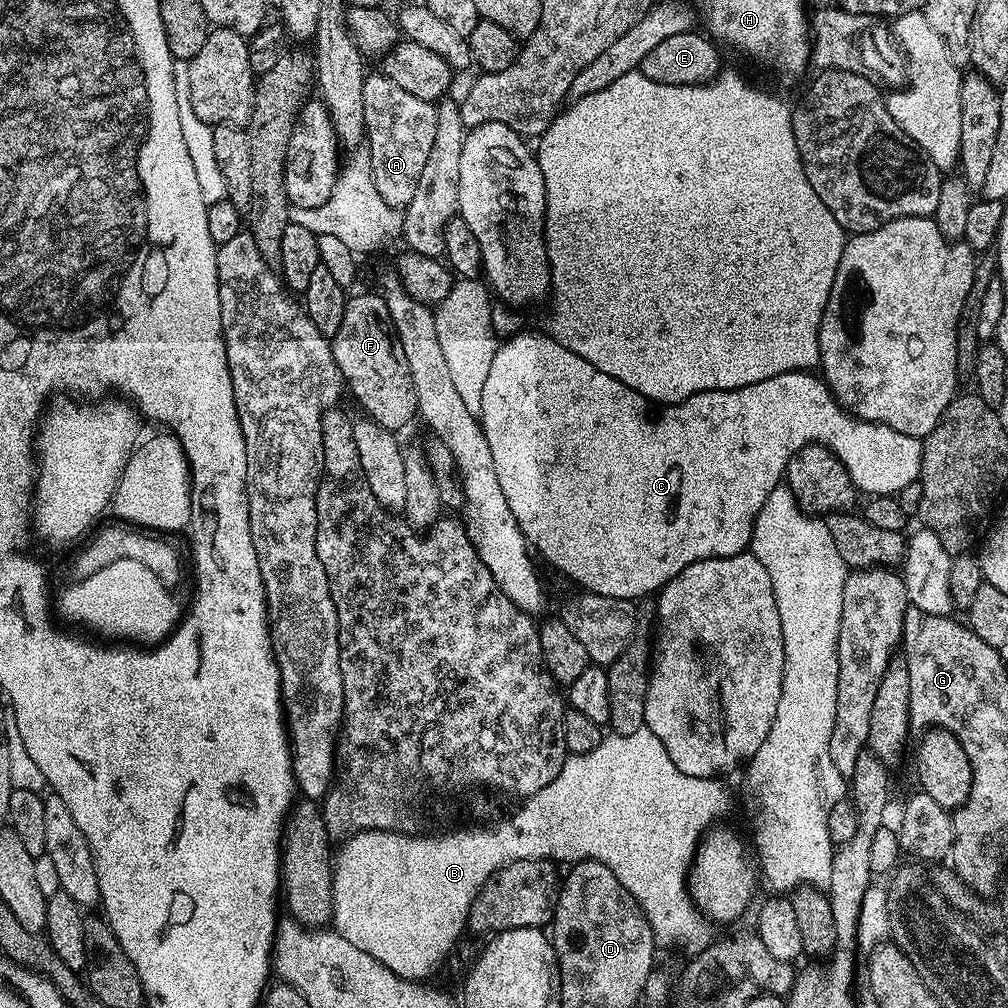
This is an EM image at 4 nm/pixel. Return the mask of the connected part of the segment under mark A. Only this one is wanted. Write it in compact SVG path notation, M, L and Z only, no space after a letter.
M368 74L362 86L362 110L374 186L378 186L378 194L391 208L403 209L410 202L418 177L426 167L426 158L434 147L434 130L438 130L436 104L414 98L414 94L402 90L389 76Z

